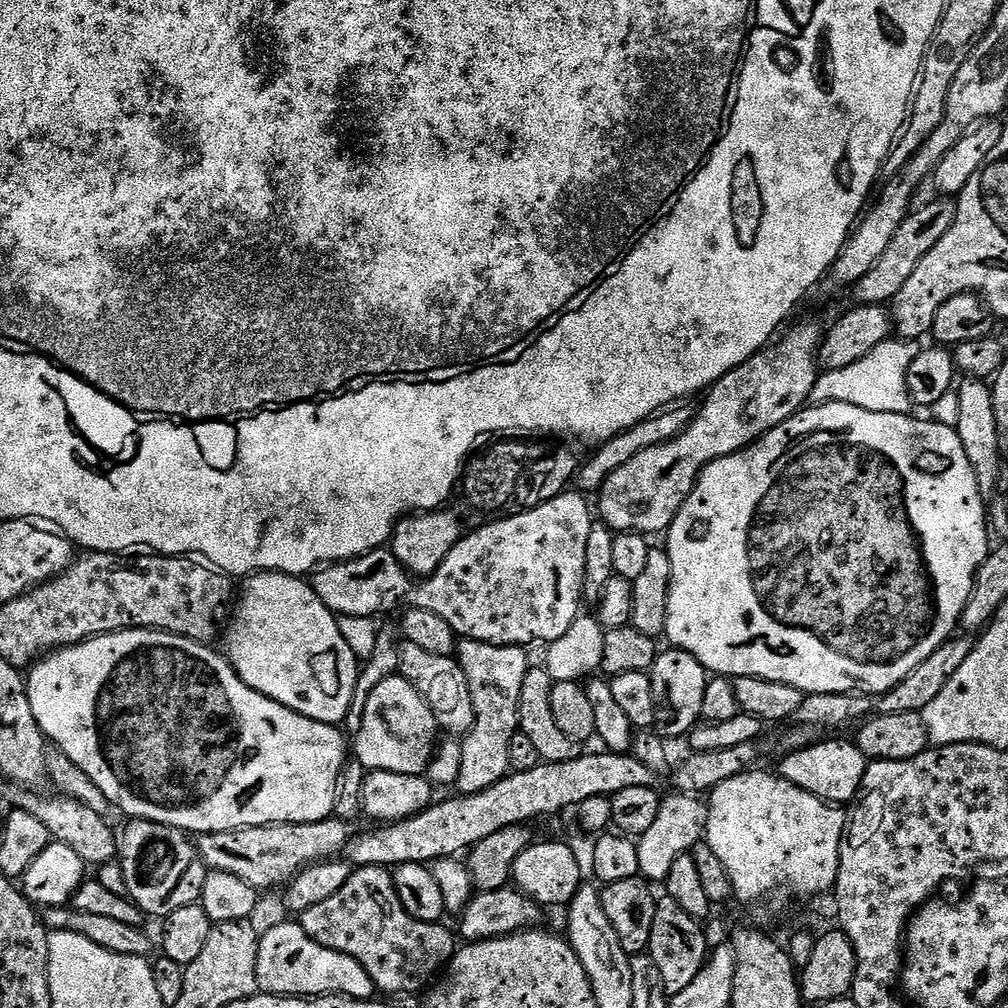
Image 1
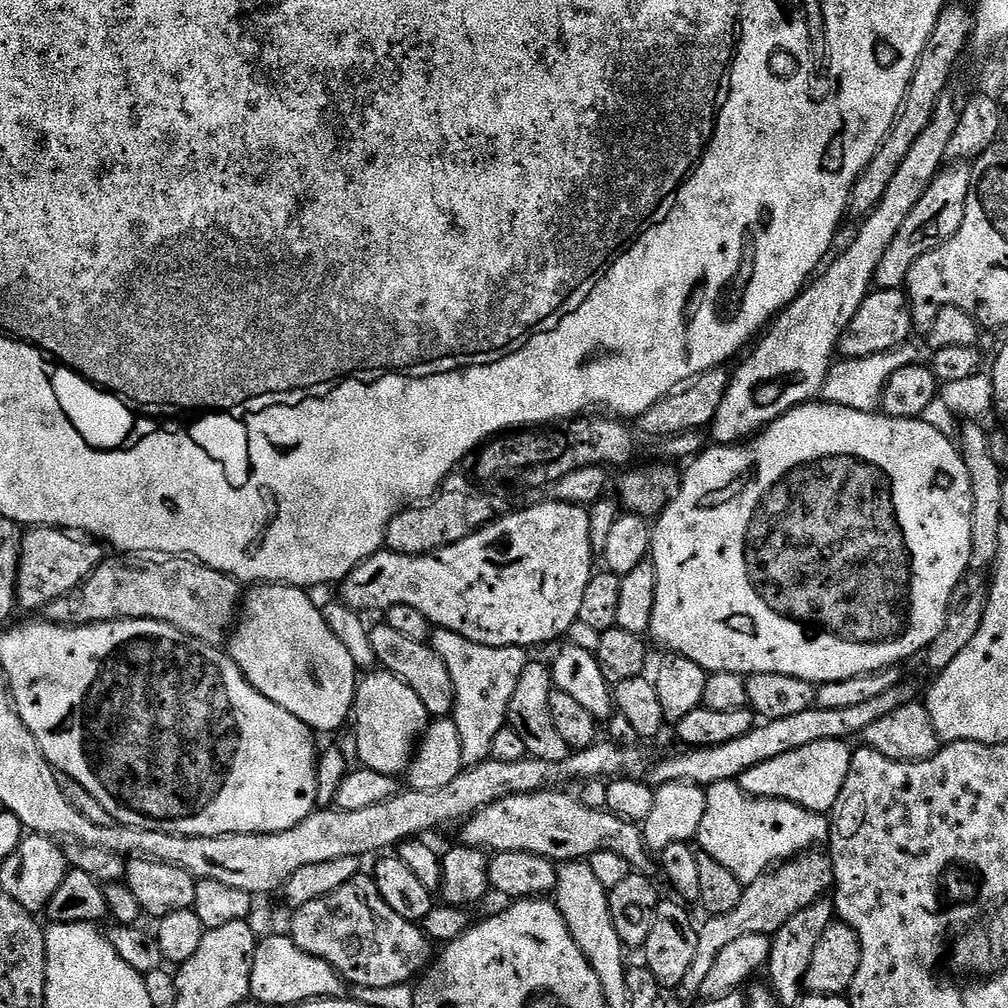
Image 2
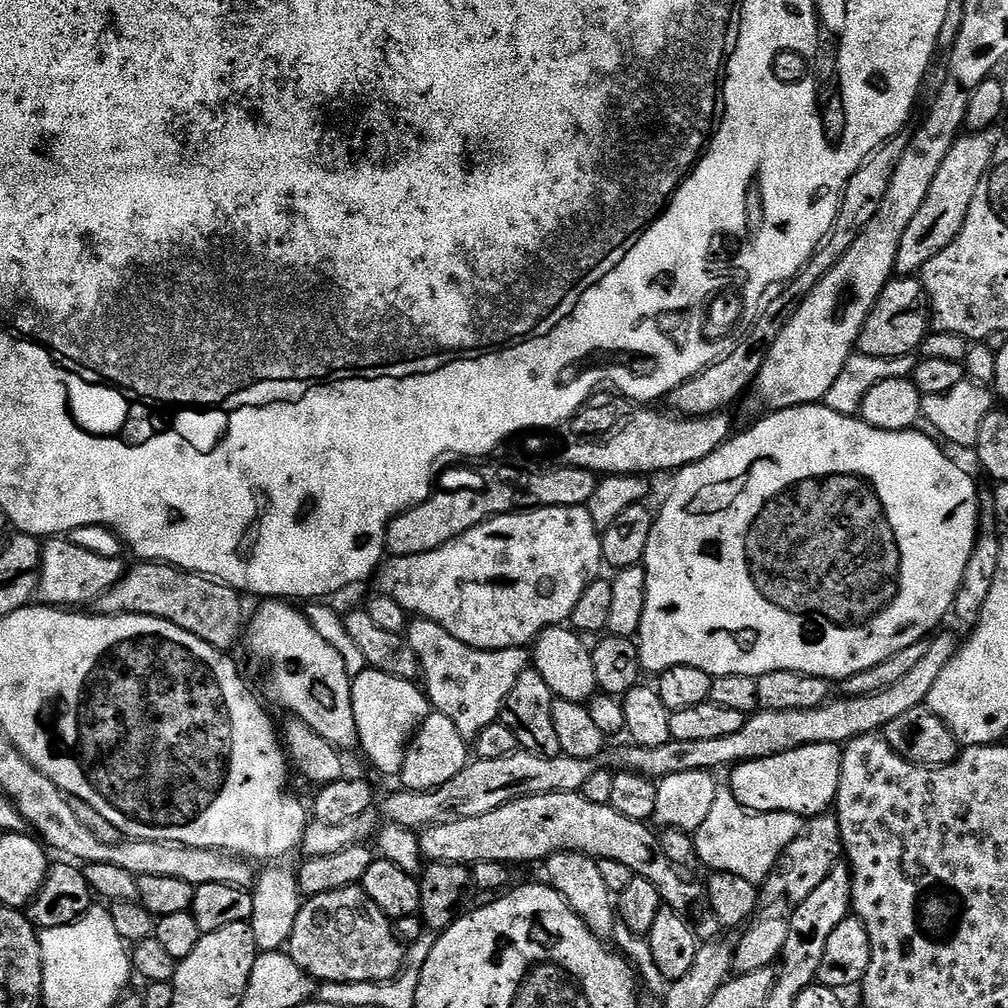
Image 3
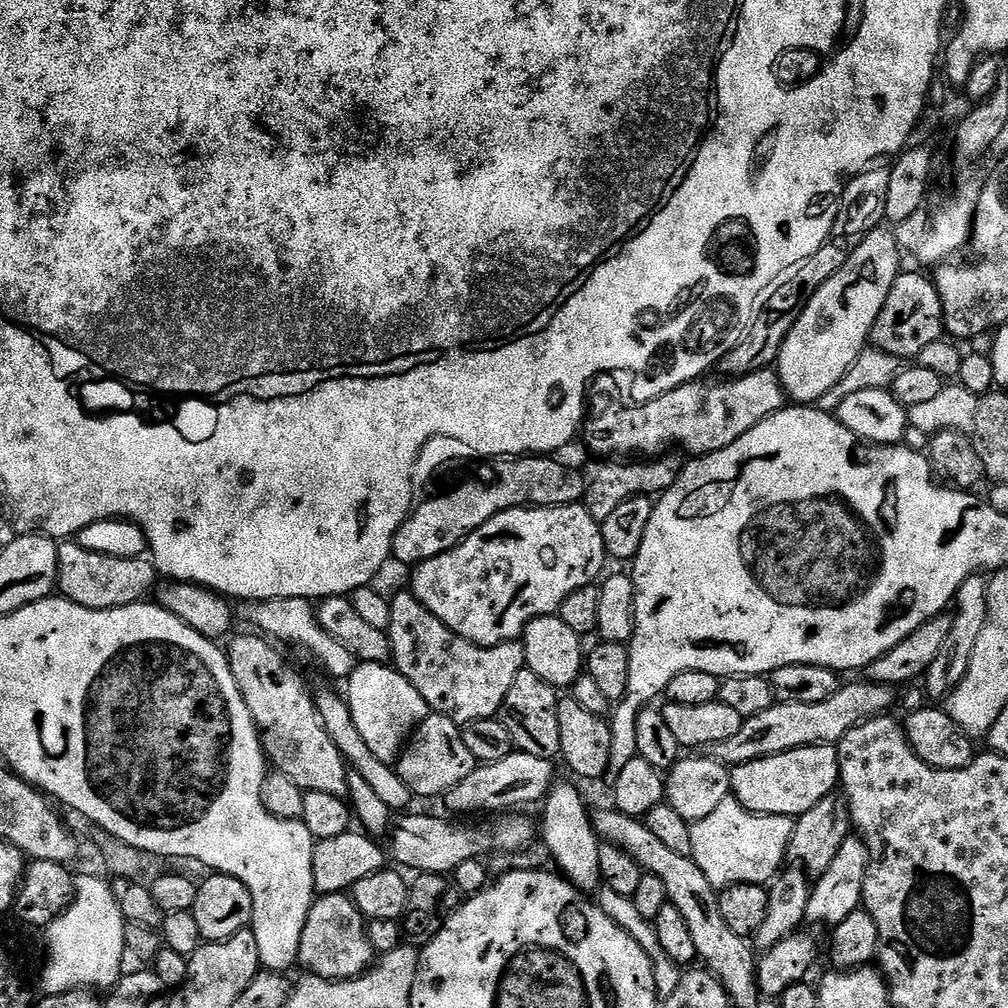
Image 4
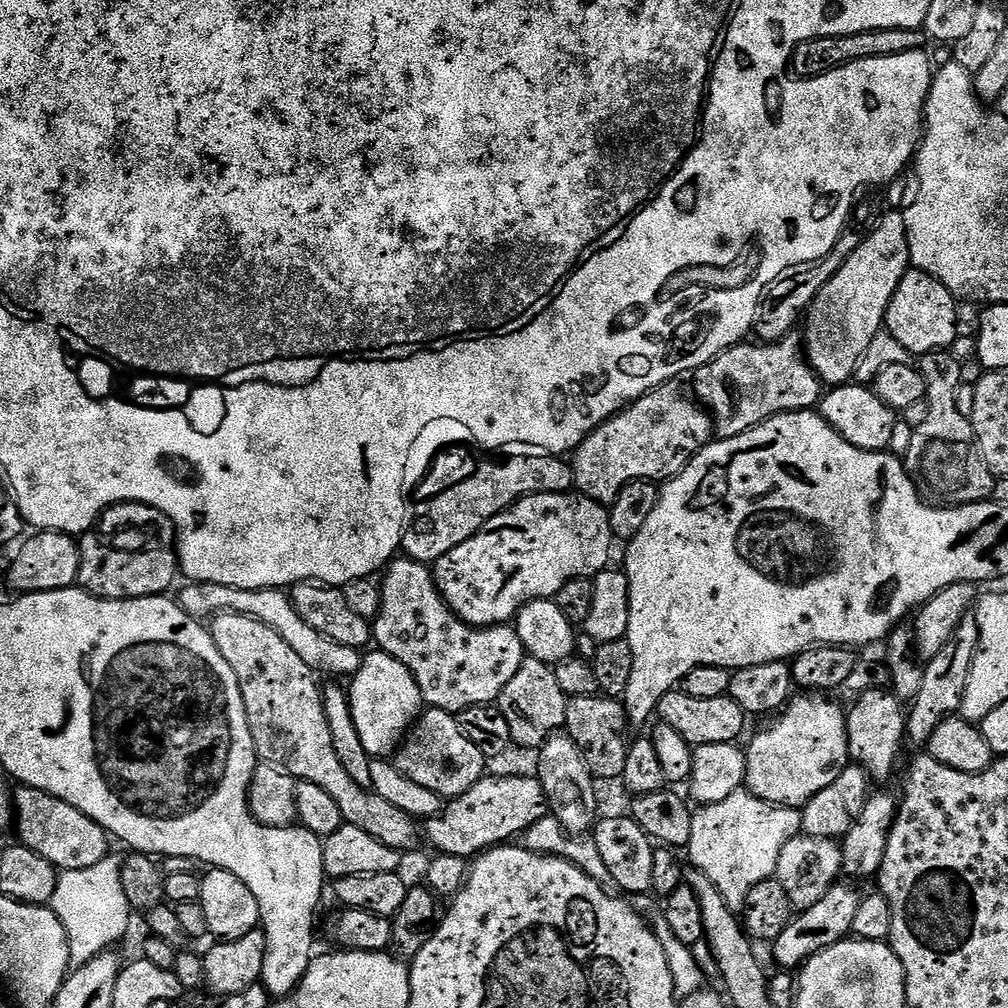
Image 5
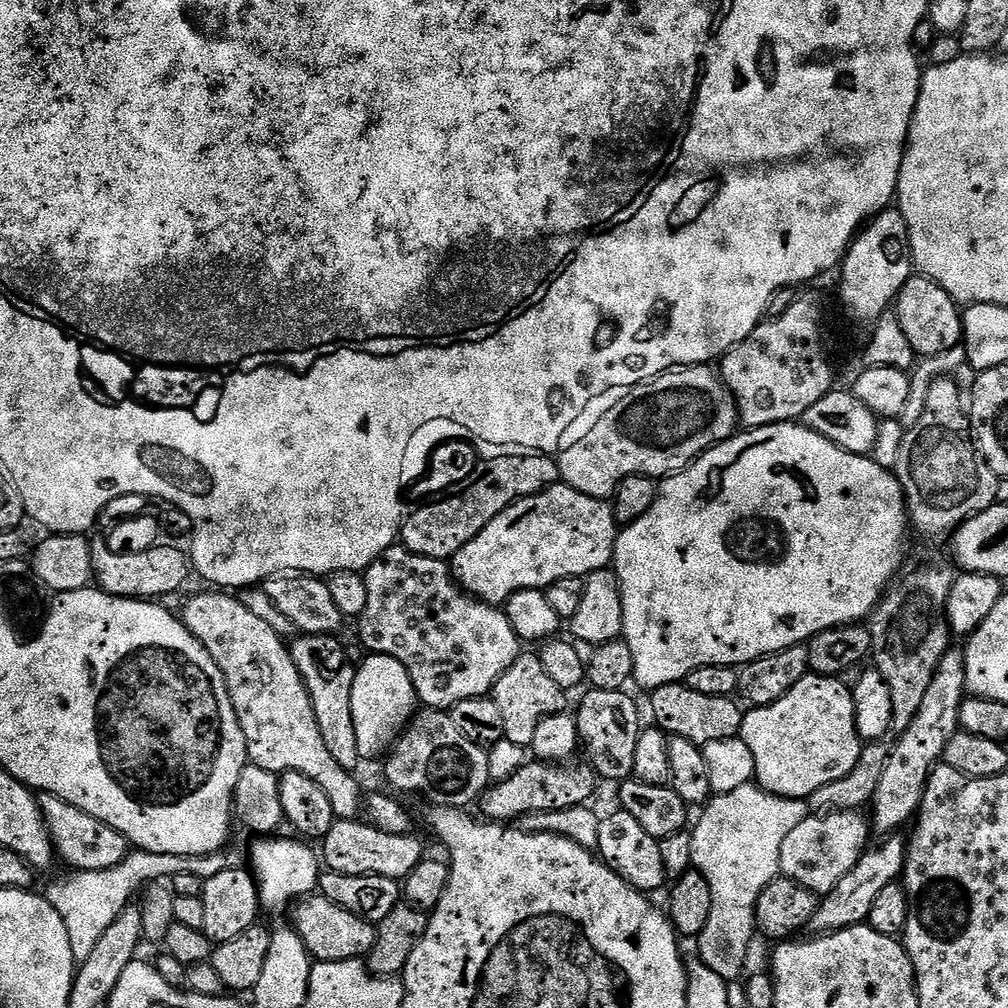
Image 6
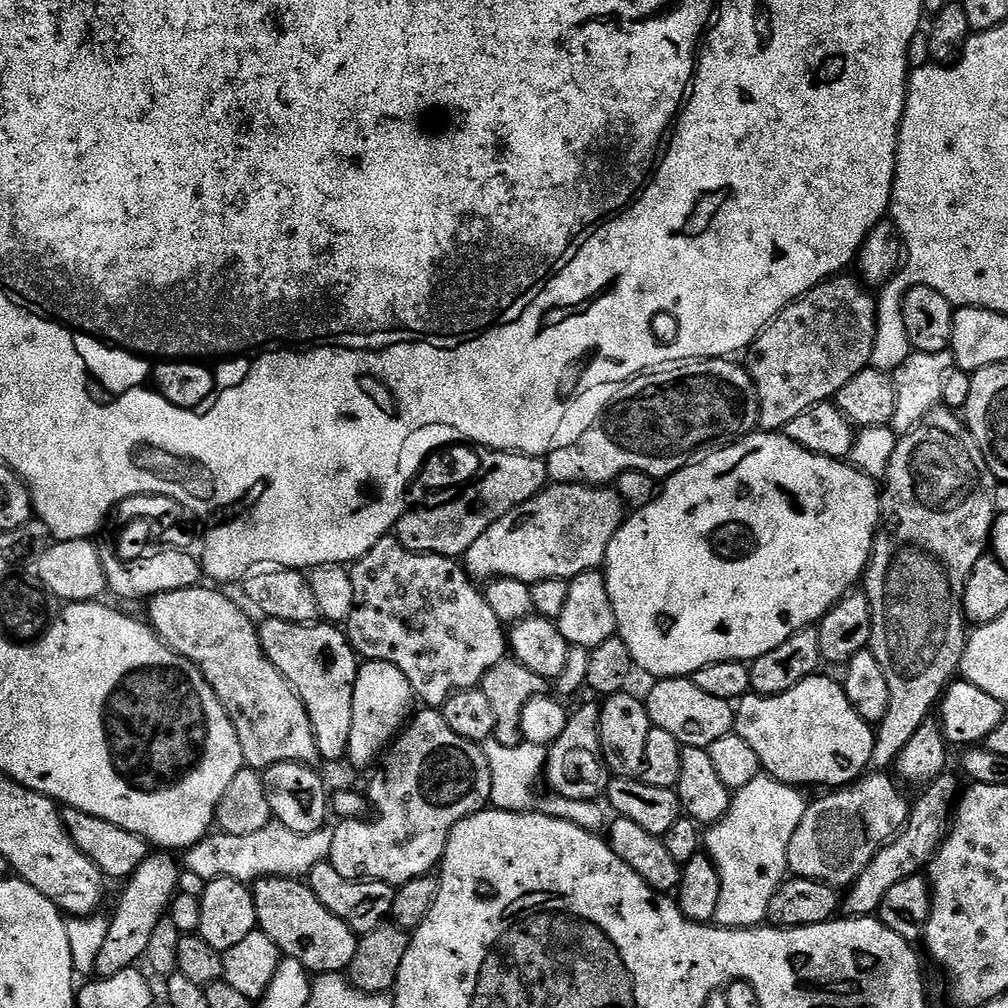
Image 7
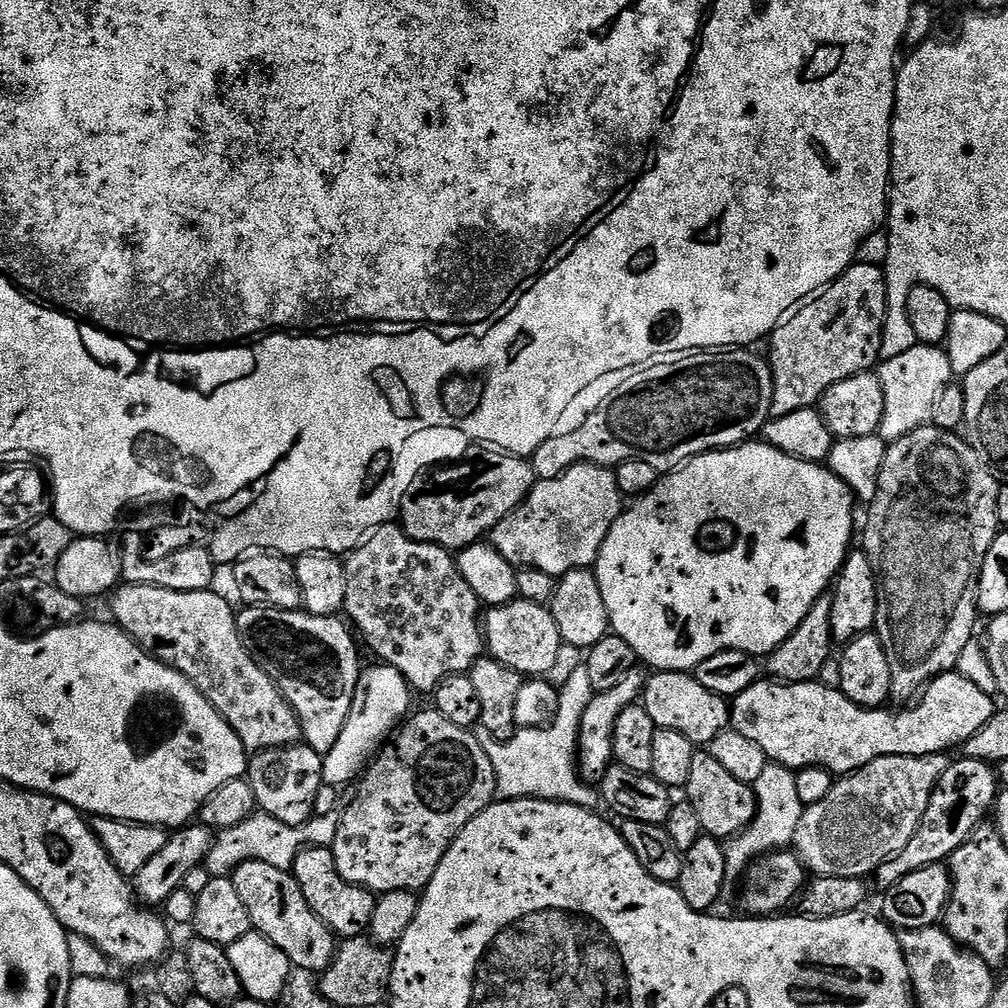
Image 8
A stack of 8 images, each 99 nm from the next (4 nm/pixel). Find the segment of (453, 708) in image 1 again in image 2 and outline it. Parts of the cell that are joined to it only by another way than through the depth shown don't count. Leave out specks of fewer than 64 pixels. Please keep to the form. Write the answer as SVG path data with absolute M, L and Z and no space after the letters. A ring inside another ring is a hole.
M380 622L377 628L370 631L370 642L374 646L374 654L379 667L385 672L391 672L399 680L404 680L422 698L429 717L448 718L456 706L456 687L450 678L450 670L446 670L446 662L433 650L431 643L413 642L398 634L398 630L391 628L386 622Z

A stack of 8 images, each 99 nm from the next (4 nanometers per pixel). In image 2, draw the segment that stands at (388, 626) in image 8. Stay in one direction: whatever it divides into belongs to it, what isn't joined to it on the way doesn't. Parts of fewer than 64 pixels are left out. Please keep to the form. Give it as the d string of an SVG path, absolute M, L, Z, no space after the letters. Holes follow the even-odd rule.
M436 628L430 637L430 643L433 650L446 662L446 670L450 670L450 678L456 687L456 706L452 710L451 719L458 726L462 758L468 766L481 764L491 757L498 730L508 724L510 698L514 698L518 678L522 678L522 670L530 662L529 653L512 644L505 648L482 646L445 628Z

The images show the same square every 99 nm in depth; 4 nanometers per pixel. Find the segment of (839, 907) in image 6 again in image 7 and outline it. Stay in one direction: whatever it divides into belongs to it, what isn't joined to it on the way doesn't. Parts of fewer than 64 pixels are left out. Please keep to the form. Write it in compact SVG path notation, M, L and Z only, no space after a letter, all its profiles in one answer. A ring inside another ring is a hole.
M951 774L939 776L921 792L924 793L917 800L911 801L908 822L904 829L885 848L876 852L870 866L866 866L866 870L862 870L862 874L847 889L848 896L846 892L842 900L842 912L845 917L876 916L882 898L886 898L888 891L897 882L902 882L902 878L923 873L931 864L936 849L948 834L950 821L954 816L956 780Z

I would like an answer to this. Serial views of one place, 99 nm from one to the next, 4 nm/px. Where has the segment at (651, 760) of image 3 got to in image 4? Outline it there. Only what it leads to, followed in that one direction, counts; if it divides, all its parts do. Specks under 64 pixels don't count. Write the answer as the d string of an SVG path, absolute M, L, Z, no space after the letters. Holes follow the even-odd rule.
M861 678L857 684L845 683L834 694L830 694L830 698L826 698L826 702L786 702L785 704L777 702L770 706L770 710L762 710L762 714L747 717L742 730L738 730L738 734L733 734L723 742L712 745L710 754L716 760L723 761L724 764L735 766L758 758L780 754L786 750L801 748L806 744L821 742L835 745L851 728L856 728L863 720L887 713L891 709L888 707L896 700L896 692L897 689L893 685L876 684L873 680Z

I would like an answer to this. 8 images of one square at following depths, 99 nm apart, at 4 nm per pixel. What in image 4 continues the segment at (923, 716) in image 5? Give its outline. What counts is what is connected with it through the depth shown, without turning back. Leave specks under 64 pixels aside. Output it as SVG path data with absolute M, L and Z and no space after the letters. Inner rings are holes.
M977 574L966 578L966 582L962 582L962 586L958 586L954 601L956 612L951 613L950 634L946 638L946 643L942 645L938 658L934 658L930 670L922 677L922 684L928 687L930 695L946 698L960 685L962 678L966 678L966 670L970 670L970 658L974 654L974 646L978 646L978 638L982 638L982 630L986 626L988 582L987 575Z

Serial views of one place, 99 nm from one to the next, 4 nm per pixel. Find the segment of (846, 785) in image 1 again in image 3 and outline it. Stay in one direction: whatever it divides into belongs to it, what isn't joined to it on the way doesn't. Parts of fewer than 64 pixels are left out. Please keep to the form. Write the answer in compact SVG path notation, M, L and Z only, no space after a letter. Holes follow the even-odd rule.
M807 744L789 752L747 760L731 769L727 787L749 812L789 812L811 818L827 813L836 803L841 755L839 744Z

